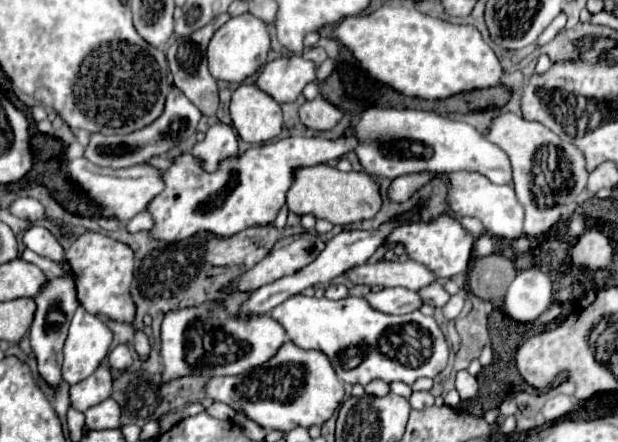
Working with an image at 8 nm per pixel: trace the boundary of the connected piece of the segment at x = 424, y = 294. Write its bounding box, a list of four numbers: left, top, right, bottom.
[419,283,451,307]

